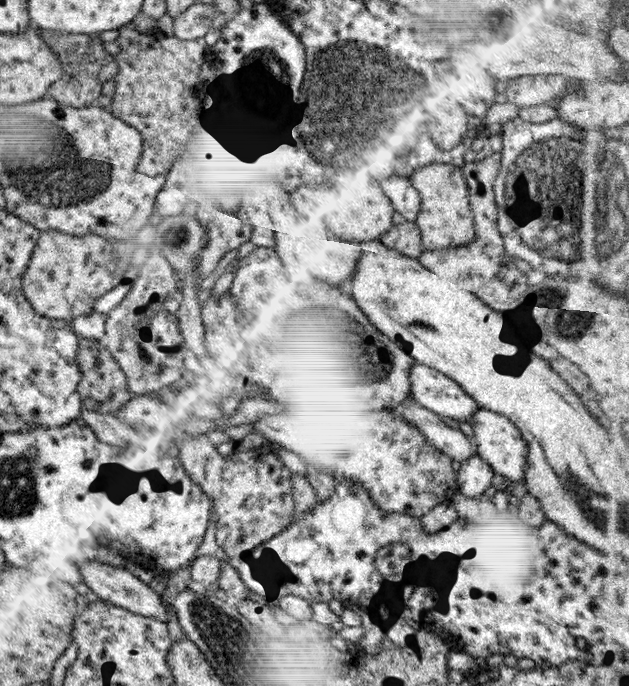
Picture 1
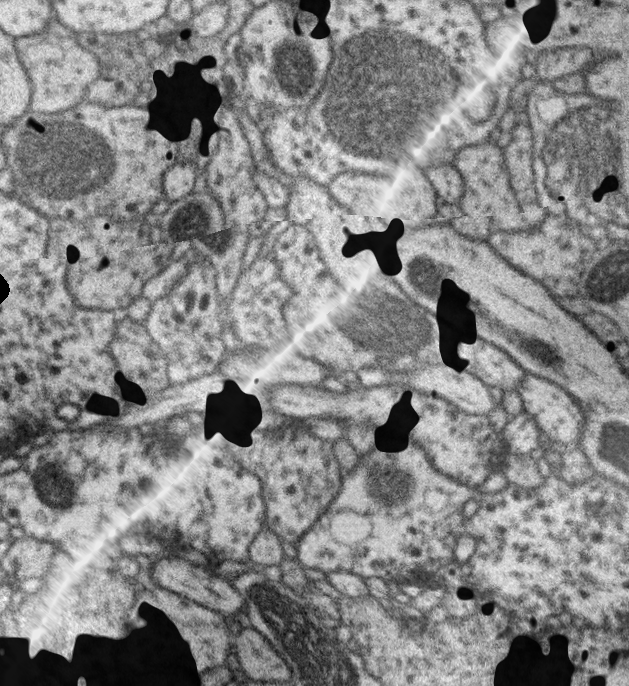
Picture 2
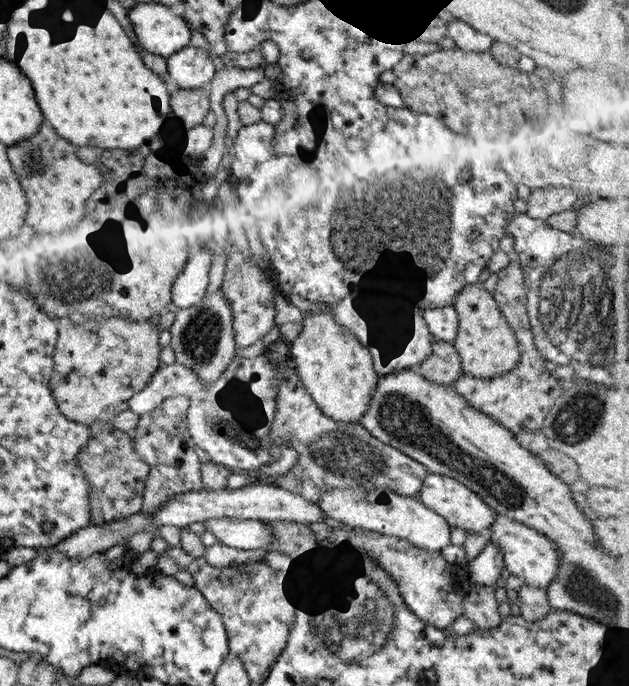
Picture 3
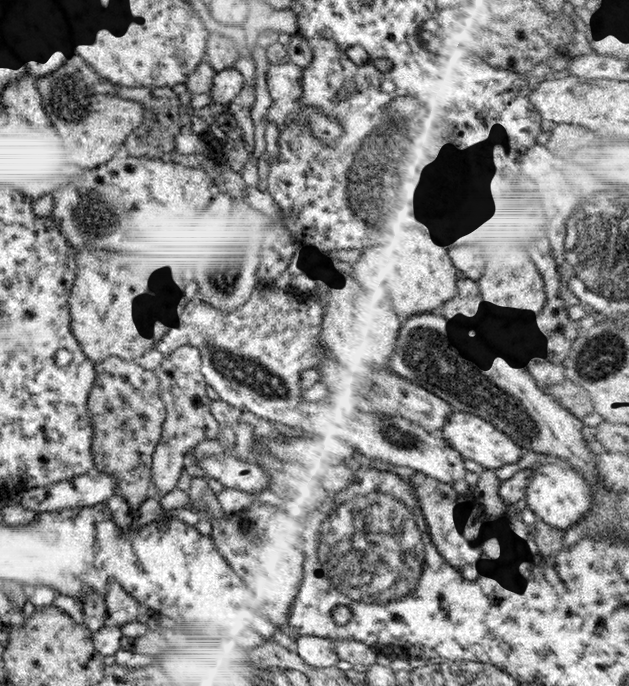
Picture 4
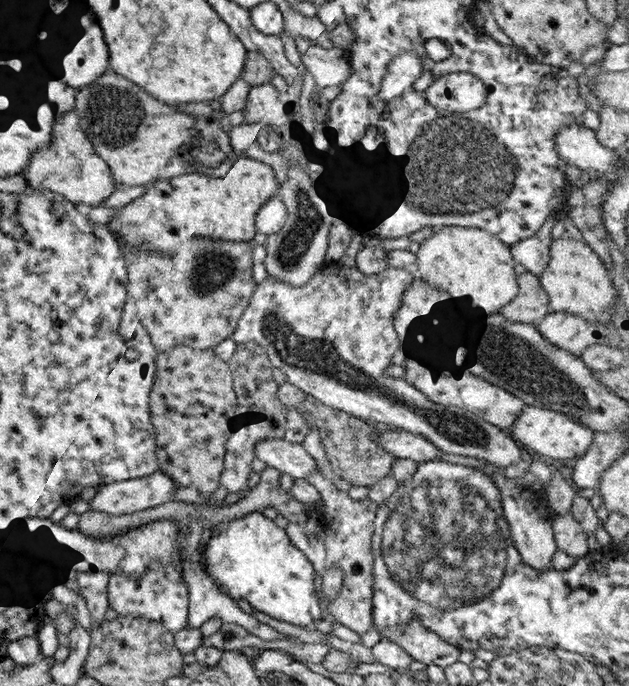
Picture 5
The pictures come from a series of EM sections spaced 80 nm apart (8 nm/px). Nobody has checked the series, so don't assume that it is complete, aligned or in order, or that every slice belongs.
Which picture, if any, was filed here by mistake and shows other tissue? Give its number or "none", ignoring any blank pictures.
none

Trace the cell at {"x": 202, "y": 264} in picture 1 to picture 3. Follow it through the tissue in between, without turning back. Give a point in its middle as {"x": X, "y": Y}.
{"x": 251, "y": 295}

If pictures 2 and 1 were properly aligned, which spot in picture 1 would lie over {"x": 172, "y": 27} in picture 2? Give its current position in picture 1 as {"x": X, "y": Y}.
{"x": 144, "y": 31}

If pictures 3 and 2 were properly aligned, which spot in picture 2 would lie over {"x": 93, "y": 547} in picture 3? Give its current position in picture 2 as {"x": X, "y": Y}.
{"x": 115, "y": 433}

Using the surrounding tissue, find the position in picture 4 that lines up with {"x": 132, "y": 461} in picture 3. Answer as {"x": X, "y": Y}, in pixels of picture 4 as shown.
{"x": 148, "y": 404}

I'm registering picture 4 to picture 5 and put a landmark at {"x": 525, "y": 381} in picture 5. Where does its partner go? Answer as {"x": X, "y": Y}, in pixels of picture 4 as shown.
{"x": 461, "y": 389}

